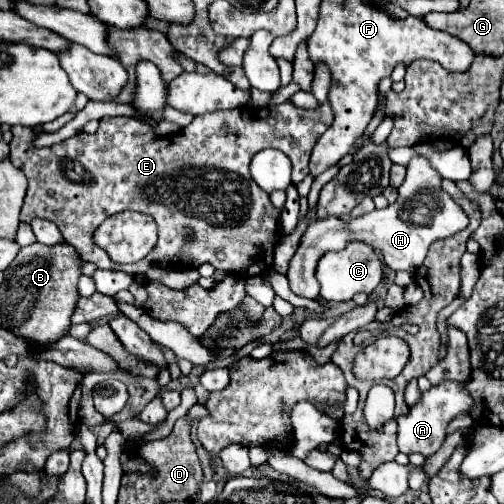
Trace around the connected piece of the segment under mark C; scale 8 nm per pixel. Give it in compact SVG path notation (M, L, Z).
M348 243L342 251L326 253L316 267L316 279L320 283L320 297L324 301L350 301L356 293L370 293L382 279L382 261L376 251L366 243Z

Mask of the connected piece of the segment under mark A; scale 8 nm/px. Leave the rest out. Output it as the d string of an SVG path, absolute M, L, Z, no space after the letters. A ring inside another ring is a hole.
M442 381L434 387L430 387L428 391L424 391L418 399L416 405L410 407L410 411L402 417L398 417L398 449L400 453L422 453L426 457L434 455L444 437L446 437L446 429L448 429L448 423L458 417L458 415L466 415L470 411L470 407L474 405L474 399L470 395L470 391L466 391L464 383L458 383L458 381Z

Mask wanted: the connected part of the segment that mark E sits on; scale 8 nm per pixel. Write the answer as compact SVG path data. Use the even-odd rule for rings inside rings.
M284 101L284 103L280 103L280 105L262 107L262 109L238 107L238 109L230 109L230 111L204 113L204 115L194 117L194 121L192 121L186 129L180 129L180 133L174 133L174 135L170 135L170 137L160 137L160 139L154 137L152 127L146 125L144 121L130 119L130 117L104 117L104 119L100 121L100 129L98 129L94 135L78 133L78 135L74 135L74 137L70 137L70 139L58 143L58 145L50 145L50 147L40 147L40 149L38 149L38 147L34 145L38 133L36 133L32 127L12 127L10 161L14 163L14 167L22 169L24 175L28 177L28 191L26 191L26 197L24 197L24 205L22 205L22 211L20 211L20 219L26 221L26 223L30 223L32 217L42 217L42 219L54 221L54 223L58 225L60 233L64 235L64 239L66 239L70 245L74 245L74 247L78 249L80 257L82 257L84 261L96 263L100 269L120 269L120 271L126 271L126 273L132 273L132 275L134 275L134 273L146 273L146 271L148 271L150 267L154 267L154 265L160 265L160 267L192 267L192 269L196 269L196 267L200 267L202 263L210 263L210 265L214 265L216 269L242 273L244 277L248 277L248 275L260 275L260 273L264 273L264 271L272 265L274 247L276 247L276 243L278 243L278 217L280 217L280 213L278 213L276 207L272 207L272 203L270 203L270 199L268 199L268 193L262 191L262 189L252 181L248 165L250 165L252 157L254 157L258 151L268 149L268 147L284 151L290 159L296 161L296 165L308 165L308 159L310 159L310 153L312 153L314 143L318 141L318 137L320 137L330 125L332 125L332 109L330 109L328 103L322 103L318 109L300 109L300 107L296 107L292 101ZM124 209L140 211L140 213L152 215L154 221L156 221L156 225L158 225L158 243L154 245L154 249L152 249L142 261L138 261L138 263L134 263L134 265L124 265L124 267L122 267L122 265L114 263L114 261L108 257L108 253L106 253L104 249L100 249L100 247L96 247L96 245L92 243L92 231L98 227L98 221L104 221L108 215L114 215L114 213L124 211ZM182 227L194 227L194 231L196 231L196 243L194 243L194 245L190 245L190 247L182 245L182 237L180 237L180 229L182 229ZM218 247L222 247L224 253L226 253L226 257L224 257L222 261L218 261L216 255L214 255L214 251L216 251Z

